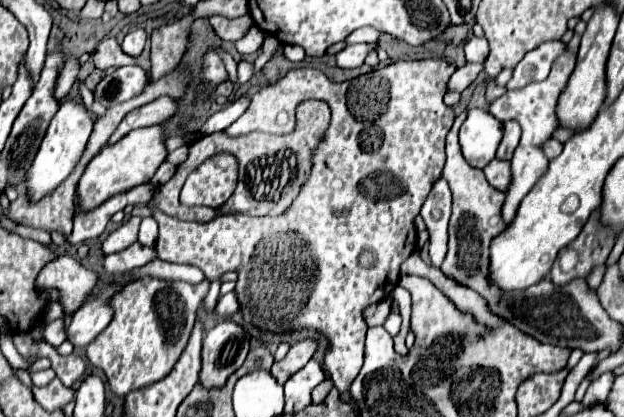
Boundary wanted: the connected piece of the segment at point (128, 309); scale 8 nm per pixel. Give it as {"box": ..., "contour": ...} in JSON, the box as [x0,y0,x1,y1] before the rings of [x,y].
{"box":[86,278,209,396],"contour":[[[141,278],[125,284],[113,294],[109,300],[113,320],[86,347],[86,356],[91,365],[103,370],[107,376],[107,386],[115,396],[127,396],[133,390],[155,384],[173,370],[189,342],[197,320],[197,310],[207,292],[209,284]]]}

